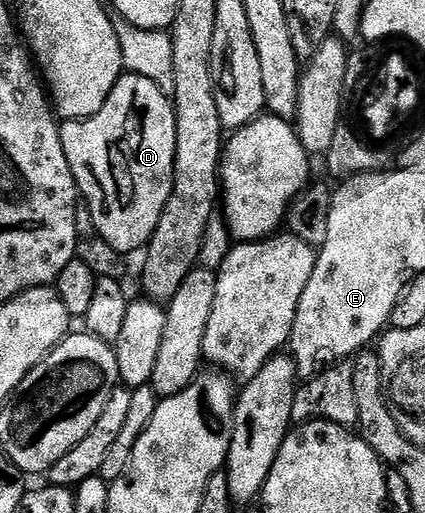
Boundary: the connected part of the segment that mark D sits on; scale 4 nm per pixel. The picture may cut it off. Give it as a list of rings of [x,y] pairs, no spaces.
[[[126,72],[116,80],[108,100],[104,100],[104,108],[100,108],[96,116],[63,121],[58,135],[64,156],[68,156],[68,168],[72,168],[81,201],[94,221],[97,237],[121,255],[149,246],[150,237],[156,232],[156,224],[160,224],[160,216],[168,204],[168,196],[172,196],[176,160],[173,101],[152,79]]]

